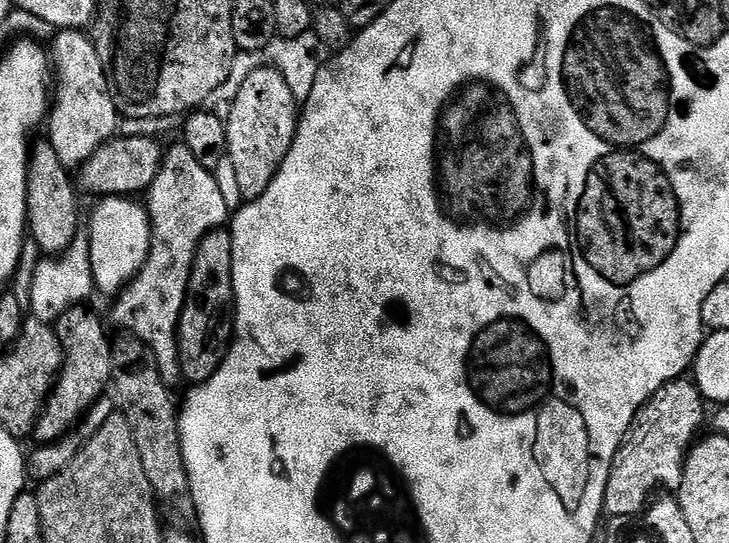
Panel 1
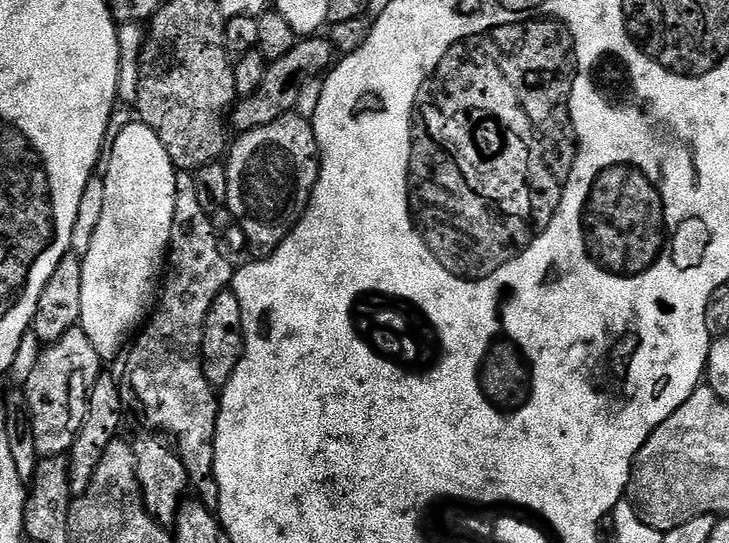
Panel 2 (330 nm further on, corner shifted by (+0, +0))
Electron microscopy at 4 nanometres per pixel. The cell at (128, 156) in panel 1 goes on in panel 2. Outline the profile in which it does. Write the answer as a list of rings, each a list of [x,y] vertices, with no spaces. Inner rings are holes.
[[[316,34],[311,38],[301,39],[294,46],[294,50],[290,50],[290,54],[269,63],[266,78],[262,78],[262,86],[258,86],[254,94],[237,99],[230,112],[230,120],[232,116],[231,123],[234,128],[236,123],[237,133],[249,132],[258,126],[270,126],[270,122],[295,113],[298,94],[302,94],[302,86],[306,86],[306,82],[317,79],[333,67],[334,49],[331,39],[324,37],[323,40],[322,37],[323,35]]]

